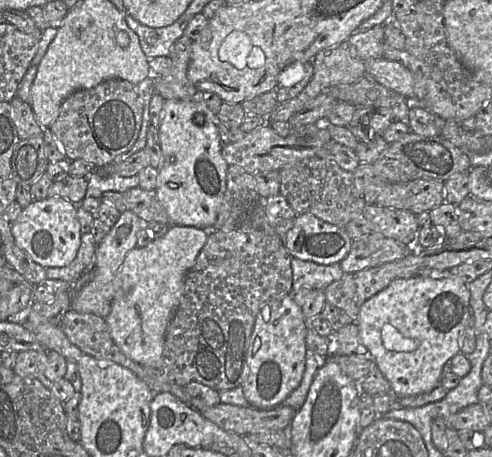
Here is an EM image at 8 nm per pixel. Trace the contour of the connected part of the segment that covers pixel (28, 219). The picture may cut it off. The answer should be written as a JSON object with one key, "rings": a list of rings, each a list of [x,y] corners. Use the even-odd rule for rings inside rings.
{"rings":[[[47,197],[32,201],[23,208],[12,227],[15,245],[44,268],[64,267],[76,257],[81,245],[78,206],[63,197]]]}

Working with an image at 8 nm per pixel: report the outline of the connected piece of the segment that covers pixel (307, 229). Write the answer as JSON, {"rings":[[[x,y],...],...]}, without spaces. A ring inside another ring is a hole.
{"rings":[[[311,213],[298,215],[293,227],[281,239],[292,257],[323,265],[340,263],[353,241],[345,228],[327,223]]]}

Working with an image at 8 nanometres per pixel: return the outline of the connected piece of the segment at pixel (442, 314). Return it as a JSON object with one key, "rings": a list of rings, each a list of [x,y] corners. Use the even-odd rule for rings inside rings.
{"rings":[[[415,275],[392,281],[386,288],[364,302],[355,319],[361,342],[390,383],[391,393],[395,397],[428,393],[440,385],[443,366],[461,352],[464,331],[472,314],[470,297],[468,284],[457,276],[437,279]]]}

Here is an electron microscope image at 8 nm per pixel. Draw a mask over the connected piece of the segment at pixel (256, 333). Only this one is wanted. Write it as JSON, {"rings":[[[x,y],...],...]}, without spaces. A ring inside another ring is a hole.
{"rings":[[[293,294],[268,300],[259,310],[246,353],[245,379],[242,383],[249,404],[271,409],[300,385],[306,369],[306,335],[309,321],[293,299]]]}

